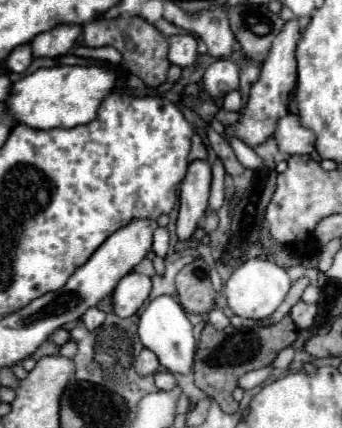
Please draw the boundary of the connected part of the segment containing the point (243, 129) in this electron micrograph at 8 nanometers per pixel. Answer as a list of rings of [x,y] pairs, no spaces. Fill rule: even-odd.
[[[297,19],[287,21],[281,31],[277,33],[271,51],[261,67],[261,75],[257,79],[257,83],[251,87],[249,93],[249,103],[243,111],[243,117],[237,125],[227,127],[227,135],[235,135],[241,141],[245,141],[247,145],[259,145],[263,143],[267,137],[273,135],[273,127],[277,125],[277,119],[281,119],[281,115],[287,115],[287,107],[283,103],[283,95],[289,93],[293,95],[293,83],[297,81],[297,61],[295,61],[295,45],[301,37],[301,25]]]

